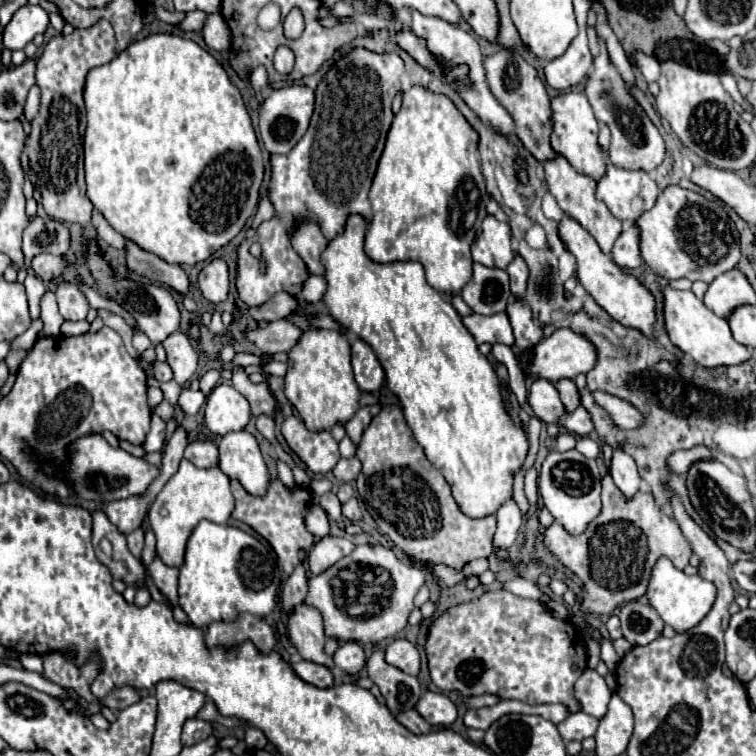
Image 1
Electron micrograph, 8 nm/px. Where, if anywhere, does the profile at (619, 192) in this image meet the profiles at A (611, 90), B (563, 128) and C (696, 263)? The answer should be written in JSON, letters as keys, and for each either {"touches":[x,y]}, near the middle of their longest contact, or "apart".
{"A":{"touches":[626,168]},"B":{"touches":[603,173]},"C":{"touches":[647,209]}}

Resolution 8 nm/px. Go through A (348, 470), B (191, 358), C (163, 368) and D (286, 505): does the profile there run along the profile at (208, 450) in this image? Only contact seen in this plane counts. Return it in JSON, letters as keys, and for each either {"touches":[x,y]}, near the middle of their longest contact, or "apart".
{"A":"apart","B":"apart","C":"apart","D":"apart"}

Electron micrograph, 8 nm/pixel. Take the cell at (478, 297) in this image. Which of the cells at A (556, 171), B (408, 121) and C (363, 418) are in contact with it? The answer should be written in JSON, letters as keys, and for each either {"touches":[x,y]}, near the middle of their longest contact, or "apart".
{"A":"apart","B":{"touches":[468,280]},"C":"apart"}

